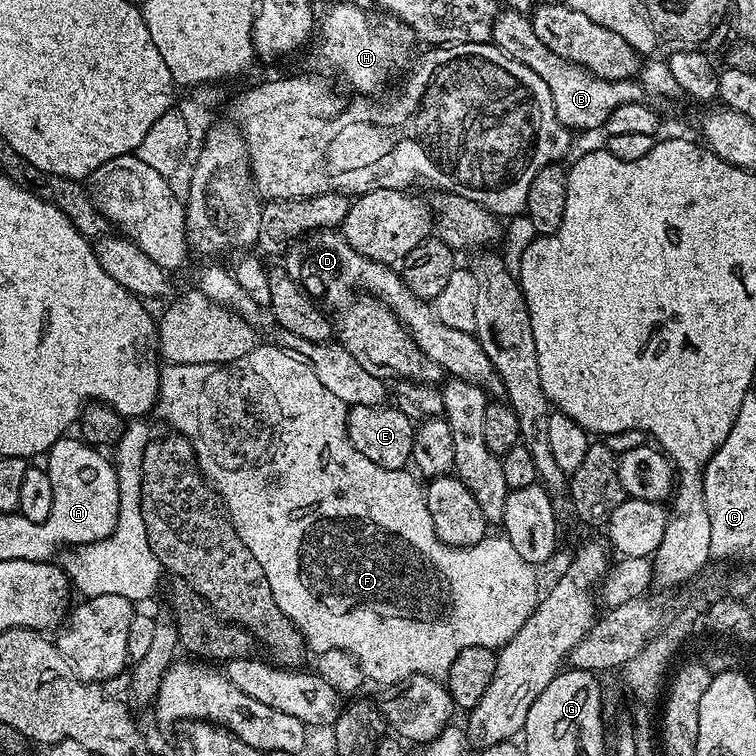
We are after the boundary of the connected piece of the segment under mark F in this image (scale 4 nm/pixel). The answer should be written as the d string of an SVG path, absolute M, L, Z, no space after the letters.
M276 342L257 343L254 350L229 364L168 362L160 369L158 413L172 427L169 429L184 436L194 446L196 463L204 473L204 479L223 500L238 538L242 538L242 542L246 542L246 550L258 558L258 566L262 566L262 574L266 574L266 582L270 582L278 610L282 610L282 614L286 614L286 618L290 618L294 627L303 634L305 645L311 651L313 648L316 654L330 650L350 653L365 677L376 684L395 686L412 676L447 677L454 658L458 658L462 650L470 646L499 650L506 642L510 642L510 638L514 638L514 634L518 634L518 630L522 630L522 622L530 618L538 603L537 569L524 561L522 554L510 546L507 536L503 534L489 534L476 544L469 544L467 548L443 544L438 534L434 534L434 522L426 506L424 488L419 484L421 481L404 468L383 468L370 462L366 454L358 454L358 450L354 450L348 441L348 410L349 405L344 404L342 398L334 398L334 394L322 386L318 374L314 374L306 362L294 358Z

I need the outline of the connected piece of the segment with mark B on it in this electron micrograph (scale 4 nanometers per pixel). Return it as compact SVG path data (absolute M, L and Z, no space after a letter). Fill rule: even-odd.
M514 8L497 11L491 43L501 48L510 58L522 62L522 66L530 66L530 70L534 70L534 74L538 74L538 78L546 82L550 98L554 102L554 110L558 114L558 122L577 133L588 132L591 128L603 129L606 118L610 118L610 113L618 110L618 106L626 102L641 103L645 99L646 93L639 79L598 78L590 70L554 54L554 50L550 50L550 46L543 44L538 34L534 34L531 19L523 11Z

